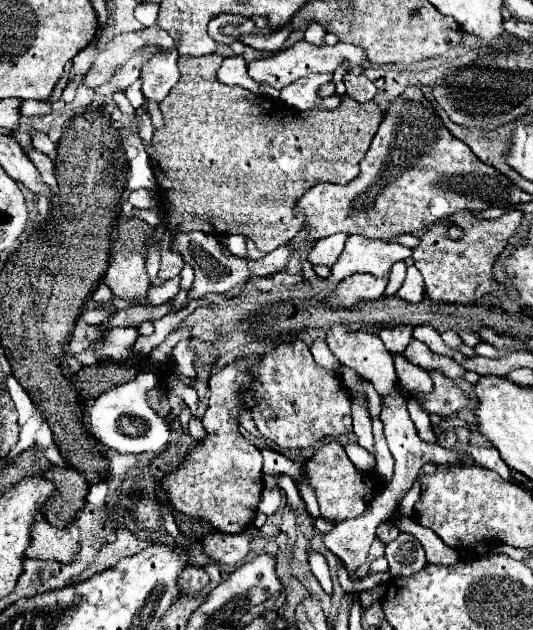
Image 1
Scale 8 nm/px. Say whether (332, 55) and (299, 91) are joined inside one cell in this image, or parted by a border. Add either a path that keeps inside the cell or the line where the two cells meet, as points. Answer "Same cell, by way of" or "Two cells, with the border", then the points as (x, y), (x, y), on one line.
Two cells, with the border (280, 91), (282, 91), (282, 88), (285, 88), (286, 86), (293, 84), (296, 80), (305, 78), (309, 75), (313, 75), (313, 73), (333, 73)

